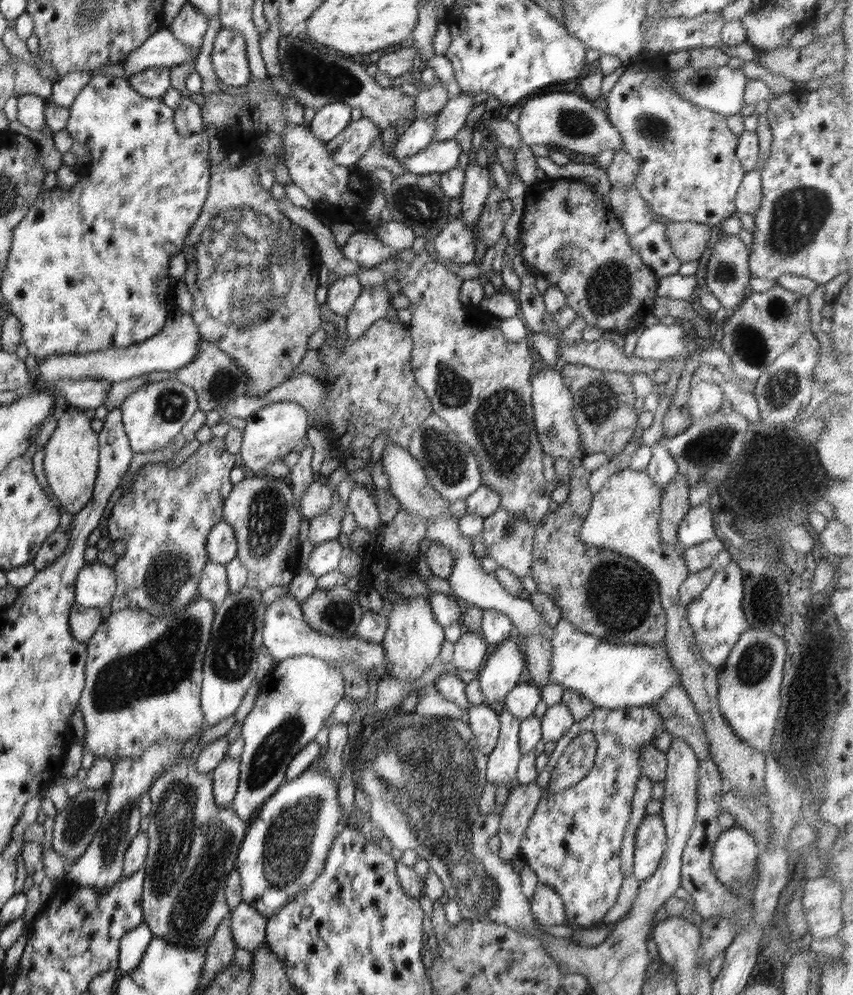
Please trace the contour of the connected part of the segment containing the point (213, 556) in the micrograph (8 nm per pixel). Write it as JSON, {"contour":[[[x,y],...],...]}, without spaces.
{"contour":[[[222,520],[208,534],[206,550],[210,562],[228,564],[237,556],[237,540],[230,524]]]}

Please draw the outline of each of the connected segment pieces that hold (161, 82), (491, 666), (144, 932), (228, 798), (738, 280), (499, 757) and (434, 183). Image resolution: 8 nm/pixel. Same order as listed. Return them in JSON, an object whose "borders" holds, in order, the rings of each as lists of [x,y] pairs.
{"borders":[[[[165,66],[144,69],[126,78],[130,86],[144,98],[162,99],[171,87],[171,69]]],[[[510,638],[495,646],[485,667],[477,672],[485,704],[500,702],[515,685],[526,679],[525,656],[519,639]]],[[[146,924],[129,930],[122,938],[119,945],[119,964],[117,967],[119,976],[128,975],[138,967],[152,938],[151,930]]],[[[226,757],[213,770],[213,795],[216,804],[230,807],[234,800],[239,781],[239,761]]],[[[718,235],[707,265],[706,289],[724,308],[737,309],[750,294],[749,253],[738,235]]],[[[507,710],[499,716],[500,736],[494,750],[487,755],[487,782],[504,784],[511,787],[511,782],[517,780],[517,768],[523,755],[519,747],[519,728],[521,721],[514,718]]],[[[404,173],[394,177],[389,184],[385,185],[386,207],[392,214],[392,220],[406,224],[415,232],[415,236],[422,236],[426,240],[433,240],[449,221],[449,202],[451,198],[441,187],[441,174],[428,173],[419,175]]]]}

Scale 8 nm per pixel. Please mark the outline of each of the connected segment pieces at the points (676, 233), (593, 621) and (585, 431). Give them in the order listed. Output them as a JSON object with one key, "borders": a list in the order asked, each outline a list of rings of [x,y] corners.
{"borders":[[[[670,221],[667,225],[668,240],[681,263],[698,261],[715,234],[712,226],[698,222]]],[[[572,457],[569,461],[571,474],[567,484],[570,494],[566,503],[560,505],[557,511],[548,512],[535,524],[530,575],[536,581],[538,593],[550,596],[560,607],[562,619],[571,622],[580,632],[614,644],[665,646],[667,618],[661,606],[658,583],[653,576],[638,562],[628,560],[627,556],[587,545],[580,538],[580,529],[593,500],[587,486],[592,470],[586,470],[582,457]]],[[[566,363],[561,370],[564,384],[574,399],[573,413],[581,432],[583,456],[602,452],[608,460],[624,451],[632,441],[637,425],[633,378],[622,372],[608,372],[580,364]]]]}

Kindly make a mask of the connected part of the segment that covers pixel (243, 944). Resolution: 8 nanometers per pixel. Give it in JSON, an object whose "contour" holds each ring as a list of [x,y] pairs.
{"contour":[[[245,901],[230,911],[230,934],[237,948],[256,953],[266,943],[267,917]]]}

